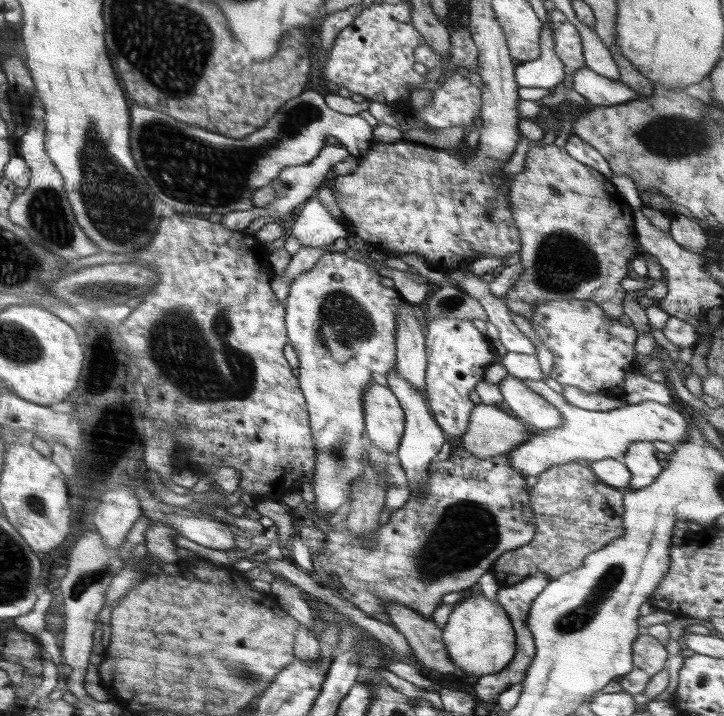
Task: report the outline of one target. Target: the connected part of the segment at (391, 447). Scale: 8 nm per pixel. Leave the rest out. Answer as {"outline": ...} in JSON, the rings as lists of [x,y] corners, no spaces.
{"outline":[[[376,382],[364,390],[366,439],[383,454],[395,454],[405,429],[405,414],[394,393]]]}

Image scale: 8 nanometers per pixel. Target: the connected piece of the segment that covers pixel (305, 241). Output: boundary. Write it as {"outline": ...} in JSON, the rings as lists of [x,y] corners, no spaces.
{"outline":[[[318,197],[310,198],[287,232],[302,247],[324,249],[333,246],[339,238],[346,239],[351,234],[343,223],[334,220],[319,201]]]}

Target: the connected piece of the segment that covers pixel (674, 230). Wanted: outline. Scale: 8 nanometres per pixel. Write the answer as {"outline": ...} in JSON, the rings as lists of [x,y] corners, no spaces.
{"outline":[[[673,213],[669,236],[685,250],[704,255],[704,251],[708,249],[703,227],[682,214]]]}

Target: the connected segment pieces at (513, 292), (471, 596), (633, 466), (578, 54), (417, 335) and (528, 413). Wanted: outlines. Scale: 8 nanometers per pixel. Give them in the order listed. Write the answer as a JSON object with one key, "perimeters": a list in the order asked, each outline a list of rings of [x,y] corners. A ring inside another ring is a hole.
{"perimeters":[[[[531,141],[522,172],[511,176],[510,180],[510,211],[519,230],[520,263],[524,270],[516,278],[516,284],[512,284],[502,296],[507,308],[529,320],[536,301],[592,300],[603,308],[611,320],[620,319],[623,315],[622,301],[626,295],[620,282],[628,274],[628,262],[637,257],[638,243],[632,216],[622,212],[624,199],[610,179],[592,169],[592,166],[572,158],[568,151],[561,152],[553,145],[542,146]]],[[[478,590],[469,591],[456,603],[443,628],[442,638],[452,663],[477,676],[502,671],[516,654],[516,633],[508,613]]],[[[634,441],[628,445],[624,457],[624,464],[632,474],[627,489],[638,490],[651,485],[660,471],[663,469],[663,462],[655,456],[654,444],[648,441]]],[[[558,9],[548,12],[547,18],[551,22],[552,32],[554,33],[554,52],[568,68],[568,74],[572,74],[570,70],[576,71],[584,68],[583,44],[577,28]]],[[[405,302],[399,309],[396,325],[395,370],[416,388],[416,392],[426,402],[425,374],[427,366],[425,330],[421,328],[414,312],[413,304]]],[[[512,374],[499,382],[504,408],[521,418],[535,430],[550,430],[564,424],[560,410],[550,404],[544,397],[530,390]]]]}

